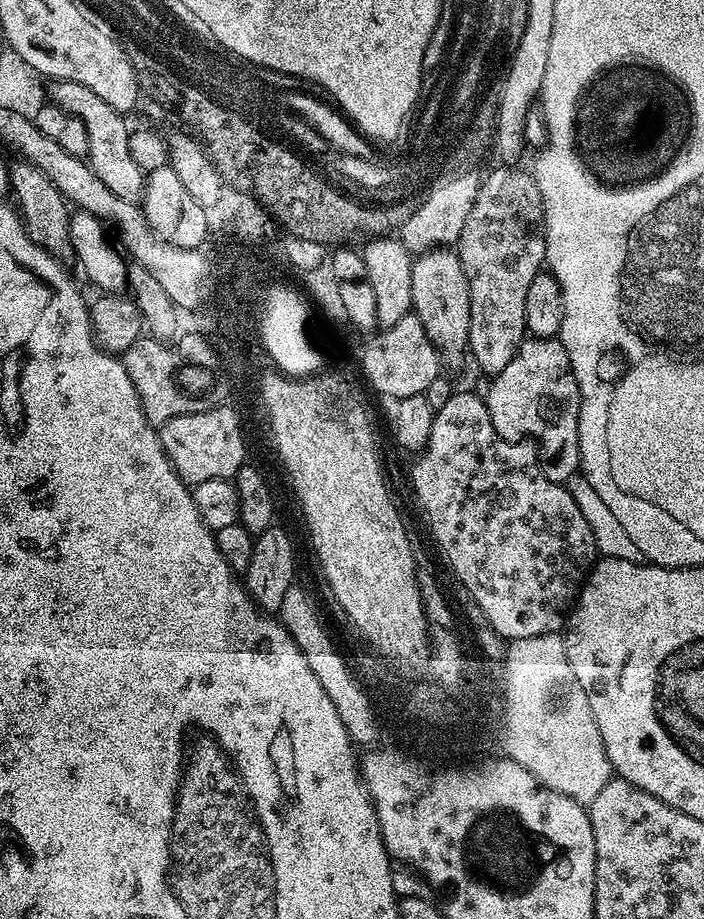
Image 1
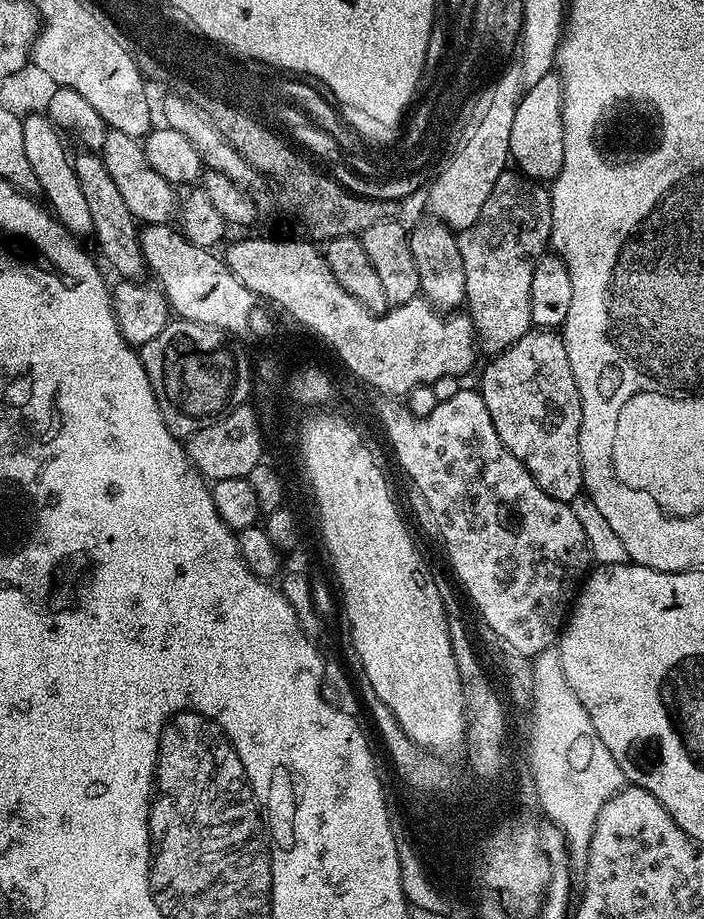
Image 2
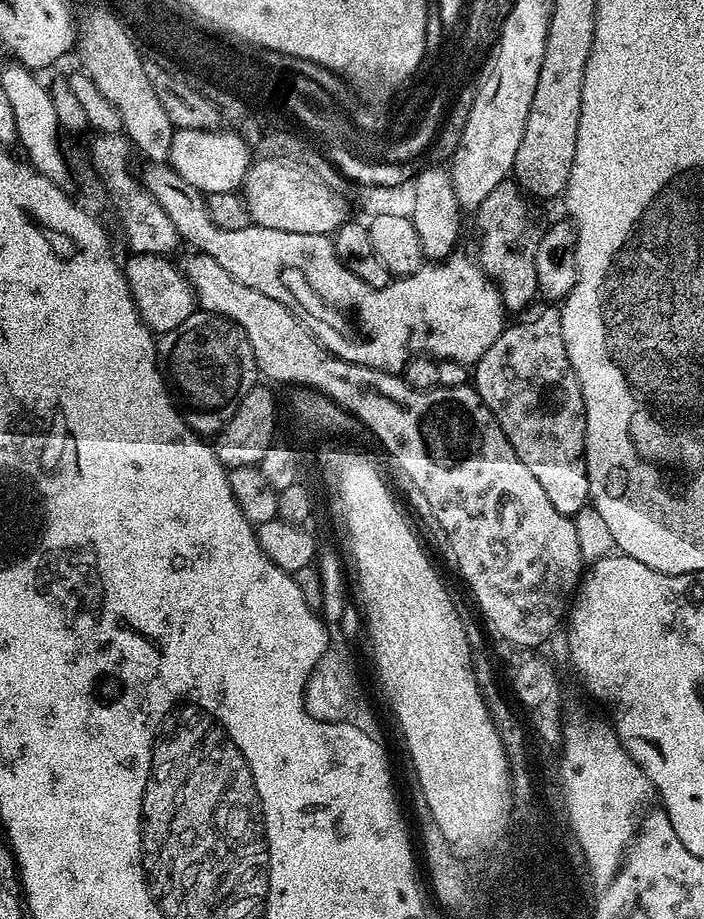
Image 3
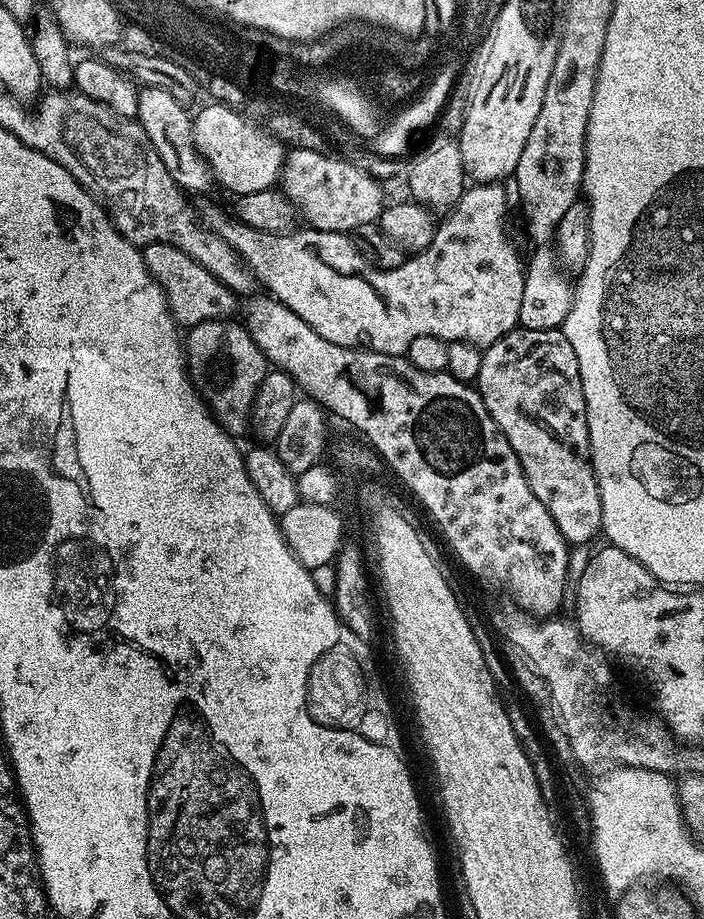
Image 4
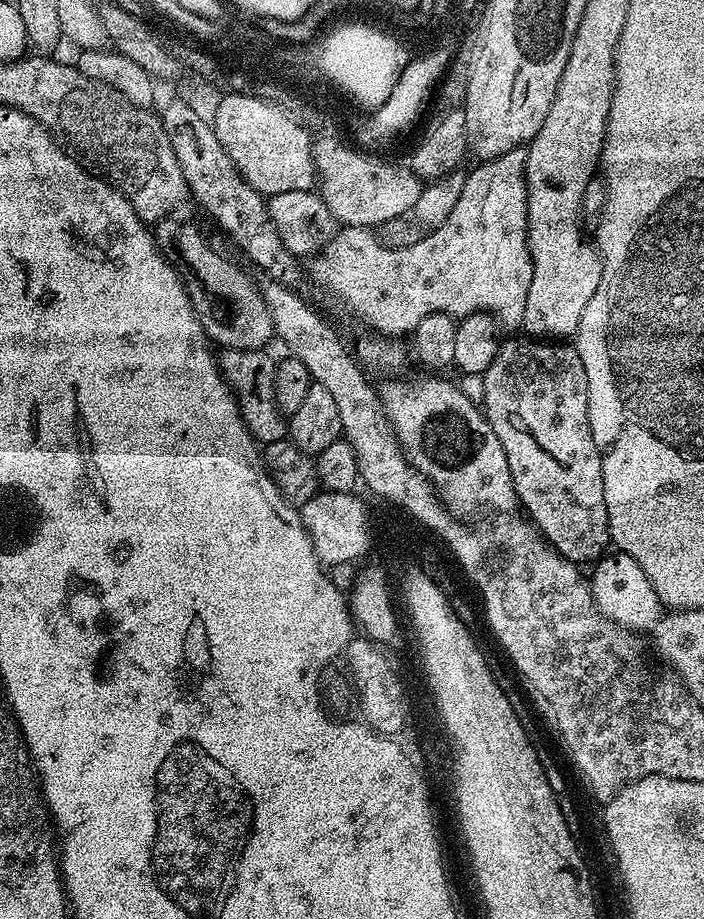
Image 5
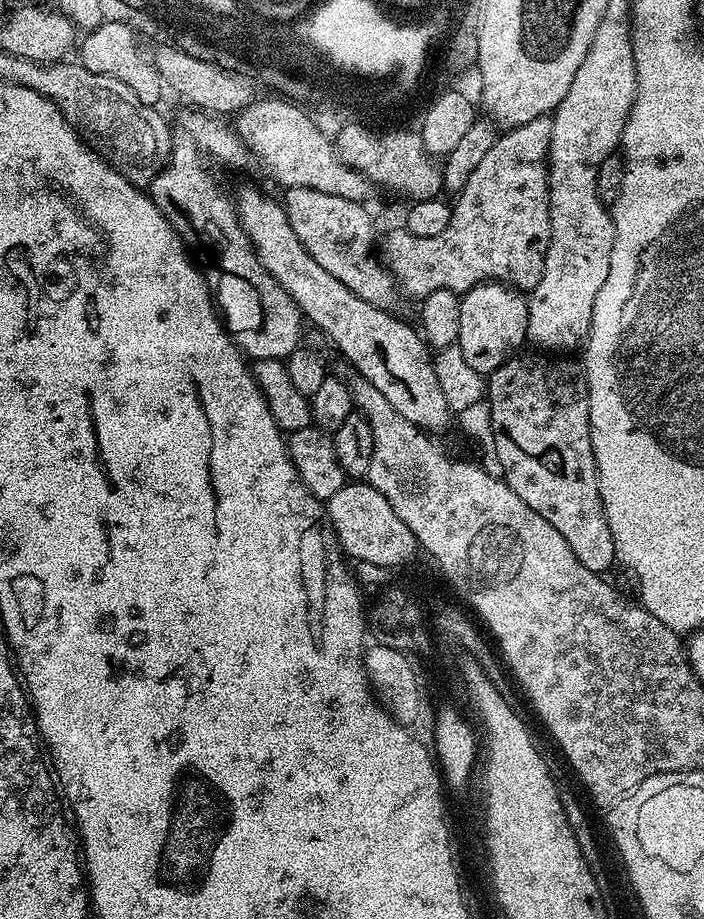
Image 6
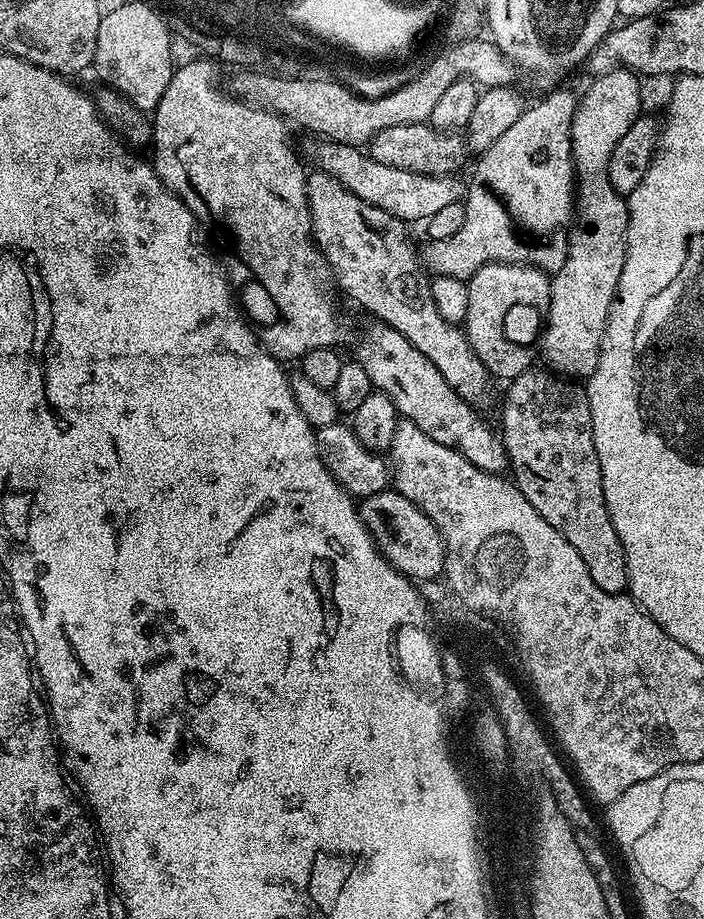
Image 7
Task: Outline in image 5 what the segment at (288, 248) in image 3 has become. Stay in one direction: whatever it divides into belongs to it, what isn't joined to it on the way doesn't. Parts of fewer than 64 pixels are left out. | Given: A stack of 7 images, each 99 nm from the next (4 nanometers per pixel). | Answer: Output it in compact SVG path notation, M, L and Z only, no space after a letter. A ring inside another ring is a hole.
M518 147L493 160L477 163L477 168L466 175L466 186L462 186L462 194L450 218L446 218L442 226L431 229L422 242L414 242L414 246L391 248L371 228L341 227L311 257L313 278L322 287L329 288L358 319L368 323L371 331L381 336L407 337L426 314L439 312L453 318L487 312L503 327L505 324L508 328L519 329L526 314L530 278L534 278L528 249L528 183L524 177L527 157L527 151Z

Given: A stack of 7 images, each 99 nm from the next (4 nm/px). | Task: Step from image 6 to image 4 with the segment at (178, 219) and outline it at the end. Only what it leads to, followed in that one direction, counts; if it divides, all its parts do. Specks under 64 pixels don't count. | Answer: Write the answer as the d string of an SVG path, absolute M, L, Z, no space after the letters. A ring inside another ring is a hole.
M166 242L145 244L142 251L146 266L160 283L160 289L168 300L168 309L172 312L177 325L191 326L207 320L222 320L233 315L232 311L235 310L238 301L237 294L227 288L221 280L214 278L214 274L210 274L206 266L190 258L190 254L182 254L182 250Z

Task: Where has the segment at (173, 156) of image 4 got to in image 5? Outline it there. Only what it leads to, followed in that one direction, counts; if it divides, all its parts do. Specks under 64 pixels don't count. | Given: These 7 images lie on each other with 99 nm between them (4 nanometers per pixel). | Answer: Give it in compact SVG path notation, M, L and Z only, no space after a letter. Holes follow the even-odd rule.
M180 100L166 105L159 117L170 138L170 146L174 146L174 158L178 158L178 166L182 166L191 199L197 200L212 215L213 222L264 271L265 277L280 284L296 286L300 280L301 261L286 250L278 230L274 230L268 221L265 197L254 190L246 178L242 178L230 154L226 154L222 142L218 142L211 123Z

